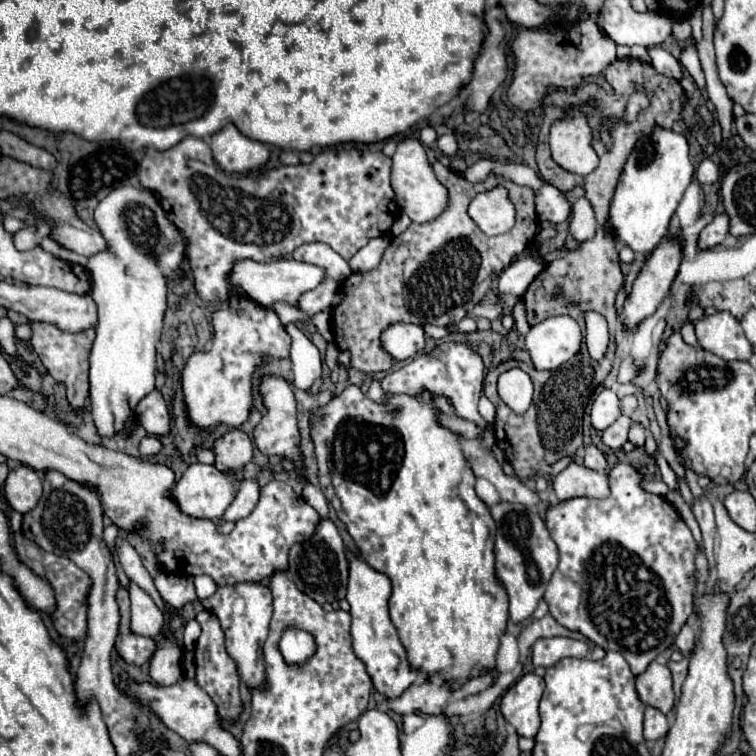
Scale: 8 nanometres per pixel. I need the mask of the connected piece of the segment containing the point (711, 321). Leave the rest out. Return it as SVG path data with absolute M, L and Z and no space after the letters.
M717 311L709 317L703 315L695 323L695 333L705 351L711 351L725 361L747 361L753 353L753 347L743 335L739 321L727 311Z

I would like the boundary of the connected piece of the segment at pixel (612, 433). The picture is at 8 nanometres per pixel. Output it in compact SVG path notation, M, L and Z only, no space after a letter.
M621 415L609 429L605 429L605 431L601 433L601 441L603 441L607 447L611 447L613 451L617 451L617 449L621 449L623 443L627 441L627 431L629 431L629 427L631 427L631 419L625 417L625 415Z

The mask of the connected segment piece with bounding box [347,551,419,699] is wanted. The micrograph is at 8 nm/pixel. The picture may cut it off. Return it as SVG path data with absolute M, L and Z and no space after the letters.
M347 551L349 559L349 585L347 585L347 601L351 605L351 637L353 637L353 651L365 663L367 673L373 679L373 685L379 693L387 695L389 699L399 697L419 675L409 665L405 647L399 641L397 629L389 619L387 601L391 595L391 581L385 573L377 573L371 565L365 565L361 557Z

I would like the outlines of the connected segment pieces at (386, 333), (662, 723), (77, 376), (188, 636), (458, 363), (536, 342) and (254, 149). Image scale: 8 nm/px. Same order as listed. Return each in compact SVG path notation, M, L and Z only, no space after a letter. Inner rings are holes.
M393 323L387 329L383 329L381 345L395 361L405 361L423 351L425 333L419 325Z
M647 707L645 709L645 729L643 735L647 741L657 741L661 737L665 737L665 733L669 731L669 719L665 713L661 713L655 707Z
M29 323L31 339L29 345L39 355L47 373L67 387L67 401L77 415L85 411L85 399L89 399L89 351L95 339L95 329L85 329L81 333L61 333L57 325L49 323Z
M195 619L189 621L189 623L185 625L185 647L187 647L187 649L195 645L199 633L201 633L201 627L199 627L199 623L197 623Z
M447 343L447 365L445 353L443 355L439 355L439 351L423 353L413 361L405 363L403 367L389 371L381 379L381 387L385 393L407 393L407 395L417 395L421 389L429 389L435 397L447 397L453 403L455 415L475 421L477 425L487 425L487 421L477 411L477 401L483 393L483 377L485 365L477 351L473 351L465 343Z
M559 315L533 325L525 337L525 347L537 369L557 369L569 361L581 345L581 327L573 317Z
M233 123L225 125L211 139L213 159L217 161L219 169L229 175L247 175L251 171L259 171L271 157L267 145L245 137Z

